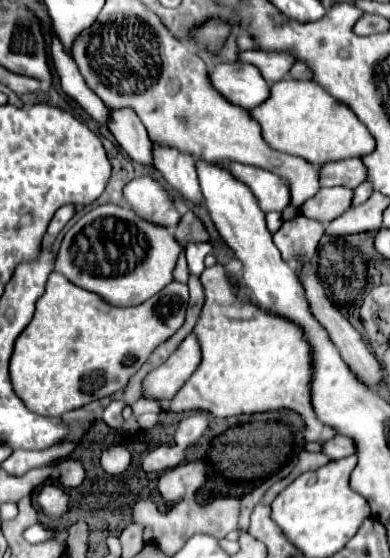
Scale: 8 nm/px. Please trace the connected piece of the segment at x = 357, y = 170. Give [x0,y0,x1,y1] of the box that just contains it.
[320,158,366,189]

